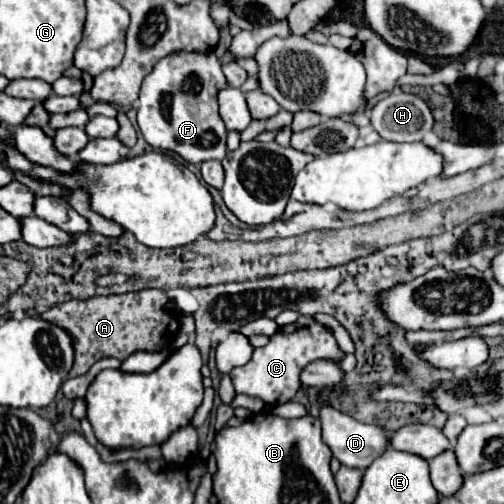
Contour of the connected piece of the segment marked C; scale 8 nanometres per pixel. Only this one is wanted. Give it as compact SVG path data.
M301 315L295 323L281 327L265 347L255 349L251 361L243 367L235 367L229 373L229 377L233 379L233 387L237 393L259 397L267 405L279 405L279 403L287 403L293 399L293 395L301 387L299 373L307 363L315 359L339 361L343 359L343 355L345 353L337 347L333 333L325 325L317 323L309 315Z

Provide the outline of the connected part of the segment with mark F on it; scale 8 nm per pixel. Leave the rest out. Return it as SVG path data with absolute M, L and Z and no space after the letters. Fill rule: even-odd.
M173 53L161 59L143 79L137 123L145 141L163 151L181 155L187 163L223 159L227 129L217 113L215 95L225 85L225 75L215 53Z

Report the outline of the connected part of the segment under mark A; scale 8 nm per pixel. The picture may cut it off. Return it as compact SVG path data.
M141 289L111 297L97 295L91 299L71 299L67 303L55 305L47 313L43 313L43 319L65 329L71 335L75 361L69 377L77 377L87 373L95 361L105 357L125 361L137 351L167 349L179 331L179 315L163 307L167 301L169 297L159 289Z

